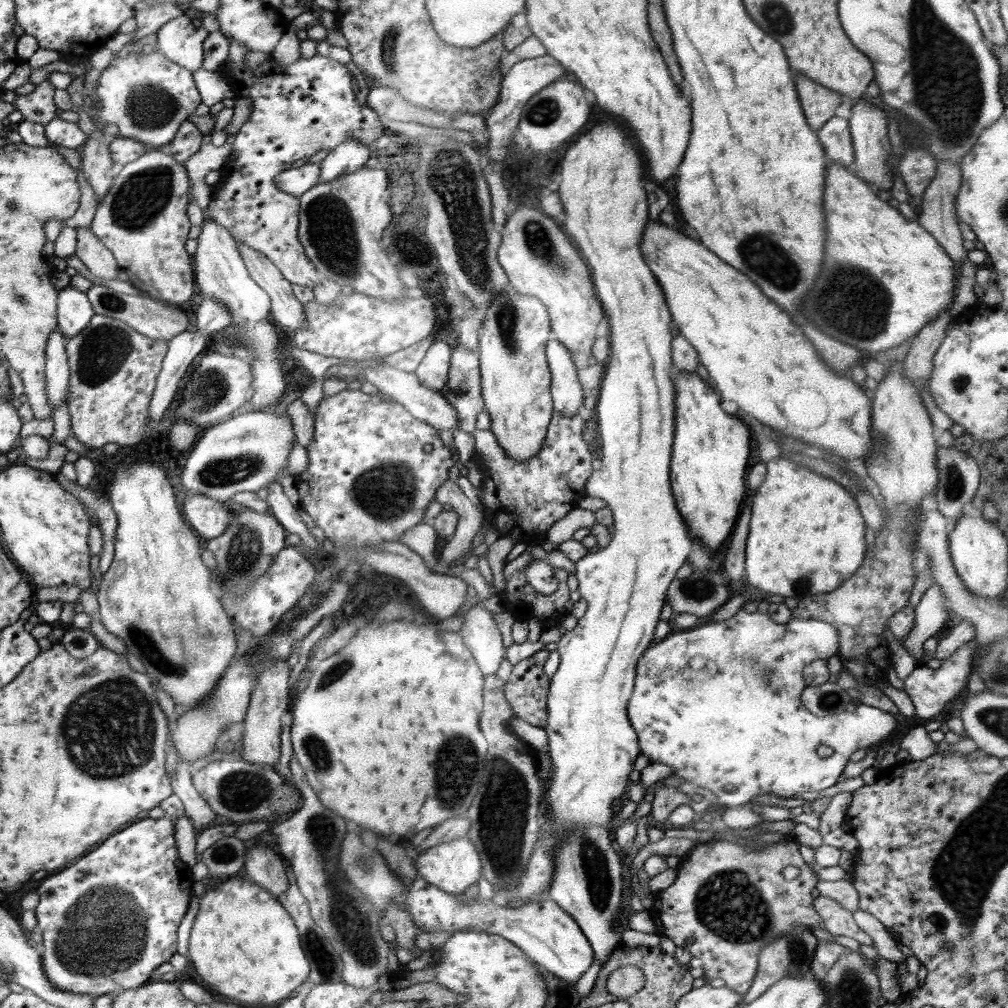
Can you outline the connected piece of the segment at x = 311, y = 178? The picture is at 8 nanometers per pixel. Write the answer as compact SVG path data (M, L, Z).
M308 162L301 167L290 167L288 170L281 172L274 181L280 190L299 199L317 183L319 176L320 165Z

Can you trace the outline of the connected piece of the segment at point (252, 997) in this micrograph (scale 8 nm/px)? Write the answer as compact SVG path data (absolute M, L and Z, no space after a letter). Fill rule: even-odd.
M242 873L227 878L226 882L222 882L218 888L214 887L214 890L206 890L202 896L196 920L190 930L190 960L202 980L206 980L222 996L252 1005L278 1004L308 981L310 965L302 951L298 934L294 920L288 916L282 903Z

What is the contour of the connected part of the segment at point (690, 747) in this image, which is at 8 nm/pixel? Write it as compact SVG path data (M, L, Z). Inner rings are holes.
M740 609L733 617L724 621L706 624L700 628L689 630L676 630L670 632L661 640L655 641L650 645L638 659L635 672L635 685L632 696L628 701L627 715L630 724L636 731L639 742L640 752L648 756L650 762L660 762L667 764L674 769L673 774L683 778L685 782L690 782L695 786L708 788L718 799L719 806L724 808L743 807L750 803L754 796L761 794L775 794L776 797L785 799L791 796L815 796L820 790L826 790L838 782L842 775L844 766L849 758L861 748L876 747L882 740L888 738L896 728L898 720L893 714L884 712L875 706L858 704L855 712L840 712L833 716L816 716L812 714L801 701L801 694L805 684L802 671L807 664L816 659L829 659L839 651L839 634L835 626L820 619L798 619L792 618L786 624L774 622L767 614L755 612L746 612ZM818 746L830 746L834 753L826 758L821 758L816 753Z

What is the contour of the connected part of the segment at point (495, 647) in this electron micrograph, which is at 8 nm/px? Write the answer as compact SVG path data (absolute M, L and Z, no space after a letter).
M478 605L468 610L459 623L464 644L470 649L484 676L496 673L506 655L502 635L494 620L490 611Z

